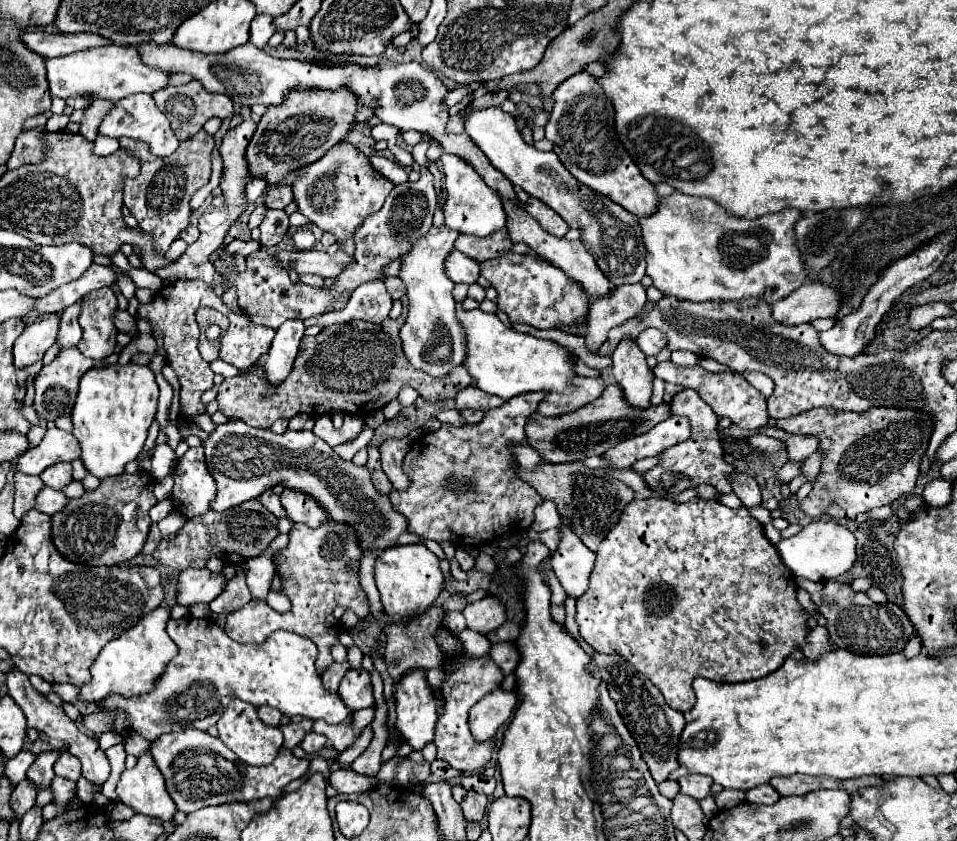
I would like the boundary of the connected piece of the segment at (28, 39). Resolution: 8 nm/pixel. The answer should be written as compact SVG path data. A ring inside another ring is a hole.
M31 32L21 36L23 44L35 52L41 54L43 58L53 58L61 54L71 54L77 50L85 48L95 48L95 46L105 46L105 38L97 34L63 34L63 32Z

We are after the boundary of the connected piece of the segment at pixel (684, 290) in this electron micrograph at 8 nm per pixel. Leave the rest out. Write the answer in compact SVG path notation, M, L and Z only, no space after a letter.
M673 192L669 198L659 200L659 208L653 216L641 218L643 240L647 248L647 274L653 278L653 286L665 296L675 296L679 300L705 302L705 300L747 300L759 298L773 304L801 284L805 284L805 270L797 254L793 224L801 218L799 210L785 208L775 214L765 214L755 220L731 218L721 206L715 206L709 198L685 196Z

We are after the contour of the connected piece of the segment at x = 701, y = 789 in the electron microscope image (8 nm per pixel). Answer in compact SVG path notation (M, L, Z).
M689 774L677 780L681 786L681 794L693 796L695 800L703 800L709 794L709 786L713 784L711 778L705 778L701 774Z

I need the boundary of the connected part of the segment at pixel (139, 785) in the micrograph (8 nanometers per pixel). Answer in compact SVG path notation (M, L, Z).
M149 752L141 754L135 768L125 770L117 784L117 796L135 812L169 822L175 814L175 802L165 790L165 778L157 770Z

